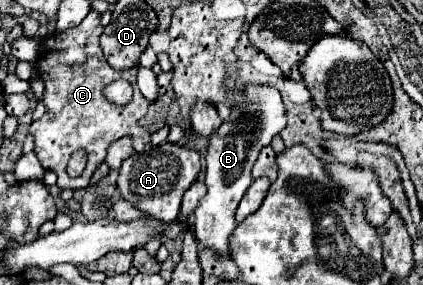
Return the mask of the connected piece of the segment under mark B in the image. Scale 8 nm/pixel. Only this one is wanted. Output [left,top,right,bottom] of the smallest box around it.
[193,84,287,258]

